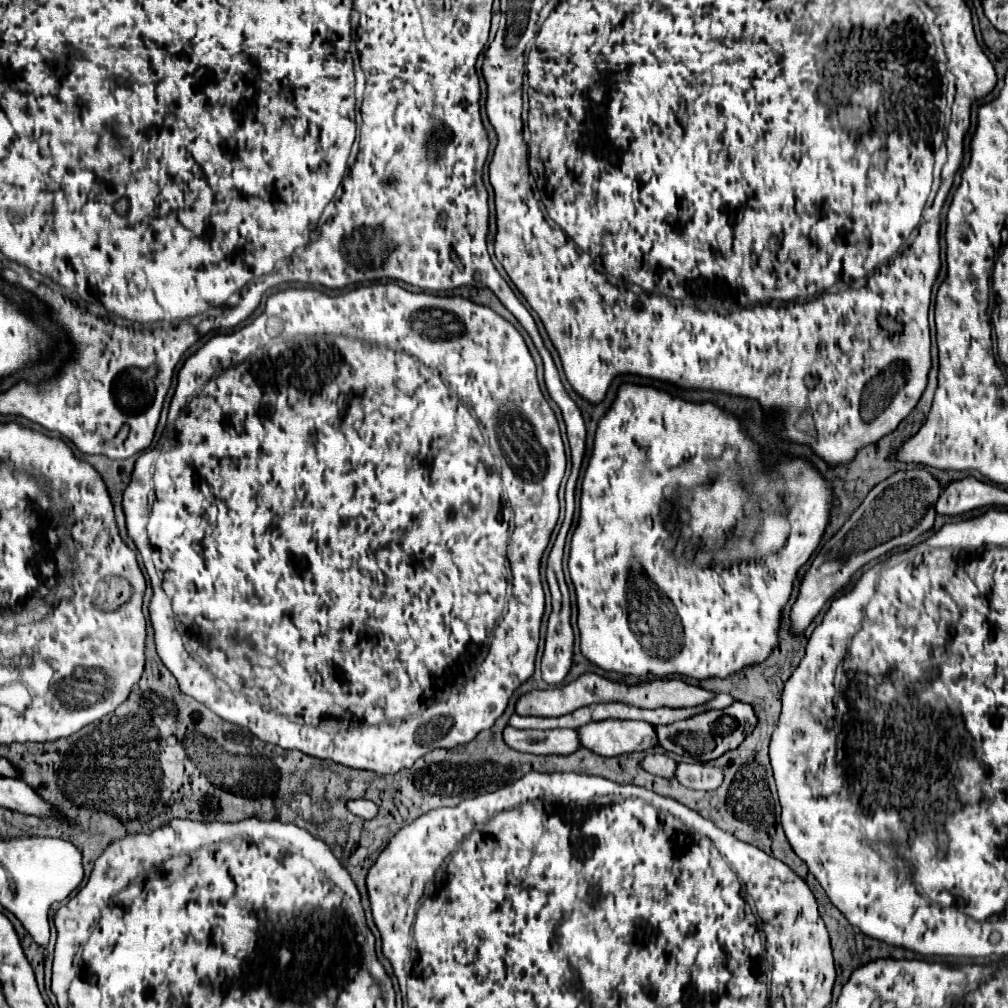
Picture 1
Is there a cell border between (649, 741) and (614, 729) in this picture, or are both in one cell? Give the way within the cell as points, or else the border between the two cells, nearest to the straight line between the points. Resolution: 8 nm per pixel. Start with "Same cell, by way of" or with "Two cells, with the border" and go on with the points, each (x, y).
Same cell, by way of (650, 736)

